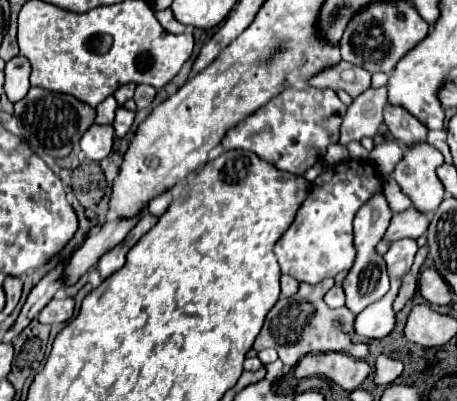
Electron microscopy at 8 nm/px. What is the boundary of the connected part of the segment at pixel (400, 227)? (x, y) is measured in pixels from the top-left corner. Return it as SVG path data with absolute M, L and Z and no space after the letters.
M408 208L402 212L396 212L390 220L390 226L384 234L382 240L386 242L394 242L400 238L418 238L422 234L426 234L426 226L428 226L430 218L426 214L418 214L418 210Z

